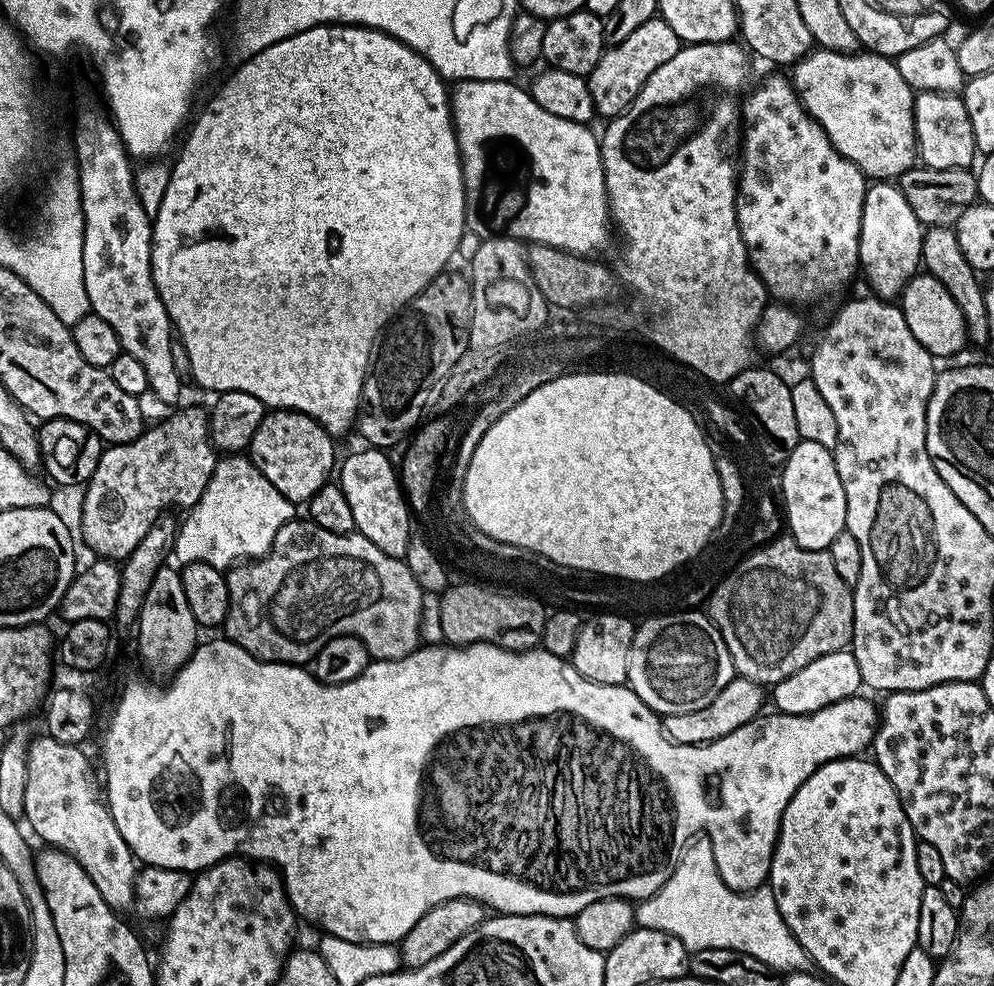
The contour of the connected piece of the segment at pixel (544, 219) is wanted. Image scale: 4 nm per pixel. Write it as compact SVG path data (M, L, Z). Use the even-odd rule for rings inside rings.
M462 80L451 89L452 129L456 132L456 141L460 151L460 169L464 179L464 222L469 233L476 238L489 236L509 236L512 240L527 242L529 245L545 244L554 246L563 252L573 252L576 256L587 256L588 248L606 246L614 236L614 225L608 211L608 191L604 181L604 167L600 157L600 141L597 133L591 132L588 124L570 122L566 118L558 118L558 114L550 114L550 110L542 110L538 102L534 102L531 91L527 87L519 88L512 80Z

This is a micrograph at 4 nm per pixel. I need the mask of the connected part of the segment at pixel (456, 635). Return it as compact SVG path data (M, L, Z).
M456 582L440 596L442 634L453 646L493 644L511 652L527 652L544 639L546 608L523 598L492 596L491 590L481 590L469 582Z

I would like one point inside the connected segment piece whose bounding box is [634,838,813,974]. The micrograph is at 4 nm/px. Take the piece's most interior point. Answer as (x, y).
(694, 904)

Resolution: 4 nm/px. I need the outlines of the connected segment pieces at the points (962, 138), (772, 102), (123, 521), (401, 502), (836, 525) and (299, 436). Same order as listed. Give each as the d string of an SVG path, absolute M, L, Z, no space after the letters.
M918 92L915 98L913 116L919 163L934 170L971 169L972 159L977 159L978 153L974 126L970 126L970 114L966 114L963 99L951 92Z
M787 75L768 76L760 85L753 87L742 100L742 132L744 128L744 141L740 144L740 160L738 156L738 191L736 194L736 213L738 214L738 230L742 230L742 242L746 242L748 257L752 263L753 270L760 275L768 290L769 297L791 306L801 306L800 304L812 304L815 300L824 300L827 296L832 296L835 292L840 292L855 276L858 276L860 268L860 223L864 215L862 206L868 193L869 181L862 170L854 166L826 138L826 132L818 122L802 106L792 81Z
M177 407L173 411L177 412L166 417L161 424L145 427L144 433L134 442L114 444L101 451L98 466L94 466L94 474L83 489L84 501L80 504L80 532L97 557L123 562L134 546L146 538L146 530L154 526L157 518L172 507L181 510L193 508L198 498L202 498L202 490L206 490L206 482L210 482L210 474L214 474L218 453L208 433L208 412L184 407Z
M371 446L361 447L361 452L352 452L338 468L338 483L342 494L346 494L346 503L354 513L356 531L362 533L378 550L391 556L404 557L408 544L414 538L408 501L404 498L404 489L400 487L397 465L387 451Z
M801 440L798 446L794 446L787 453L787 460L784 462L781 474L780 492L782 493L782 512L786 517L786 528L792 539L798 542L798 546L802 546L806 550L826 550L830 546L830 542L834 542L834 538L838 538L838 534L842 534L846 530L844 527L844 523L846 522L846 490L842 490L842 478L838 478L838 466L836 465L836 457L833 449L826 446L818 446L818 442Z
M272 410L262 418L262 426L252 439L250 459L267 480L281 492L285 498L297 506L303 505L323 486L328 476L333 475L336 456L328 444L316 444L318 425L314 418L301 412Z

